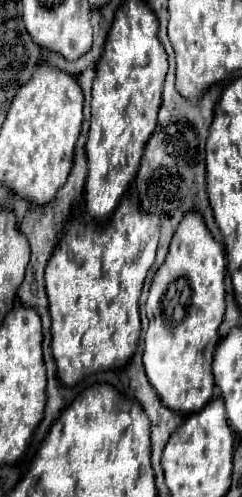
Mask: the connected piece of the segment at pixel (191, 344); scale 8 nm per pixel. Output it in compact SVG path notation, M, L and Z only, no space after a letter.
M190 212L184 216L182 224L178 226L174 240L170 242L168 256L164 264L156 270L152 278L152 286L146 300L146 316L148 316L148 332L146 332L146 346L144 346L144 368L148 382L158 392L162 404L166 408L180 412L180 414L194 414L200 412L214 394L214 376L212 376L212 358L218 346L220 334L218 326L224 320L224 250L212 238L210 230L206 228L200 214Z

